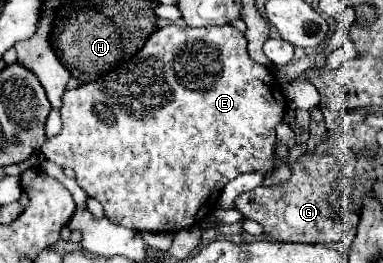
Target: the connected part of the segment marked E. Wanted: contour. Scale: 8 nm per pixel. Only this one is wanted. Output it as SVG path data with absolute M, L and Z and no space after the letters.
M165 25L165 27L157 27L147 37L145 45L133 57L121 61L113 71L107 71L97 81L91 81L91 83L85 83L77 89L65 91L63 107L61 107L61 121L63 121L61 133L53 139L47 139L41 145L41 153L45 155L45 159L49 159L61 167L71 167L77 175L79 187L87 195L99 199L105 209L105 215L113 215L113 219L117 219L117 223L121 223L123 227L129 227L135 231L153 231L153 233L181 231L185 227L197 225L201 219L211 215L211 211L217 205L219 193L231 179L235 179L241 173L259 173L259 171L269 171L269 167L273 167L275 127L281 123L285 107L287 107L287 99L283 95L279 81L267 67L249 59L247 43L245 43L245 37L241 31L237 31L231 25L203 27L203 29Z

